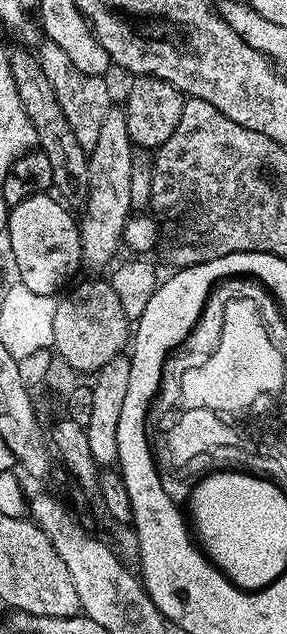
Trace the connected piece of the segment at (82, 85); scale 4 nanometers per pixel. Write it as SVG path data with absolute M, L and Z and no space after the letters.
M45 38L43 42L40 51L38 50L41 67L54 87L56 99L64 111L66 121L74 129L74 137L78 137L78 145L82 145L85 153L90 153L98 141L98 132L102 129L102 121L106 121L108 112L114 107L112 95L108 92L107 78L82 73L73 65L70 57L66 57L62 45L58 45L49 38Z

